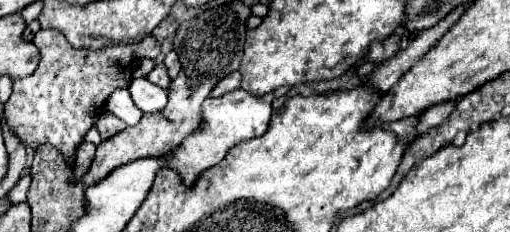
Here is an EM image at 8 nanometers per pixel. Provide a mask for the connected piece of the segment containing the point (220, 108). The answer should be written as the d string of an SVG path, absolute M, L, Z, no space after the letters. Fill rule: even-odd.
M234 90L220 98L204 100L204 108L202 108L204 110L202 120L206 122L204 130L198 132L196 136L188 136L186 140L182 140L182 144L176 146L174 160L168 166L176 168L176 172L180 172L184 182L190 186L196 180L196 174L218 164L228 148L232 148L240 140L262 136L267 131L272 114L272 100L274 100L272 94L256 98L244 90Z

